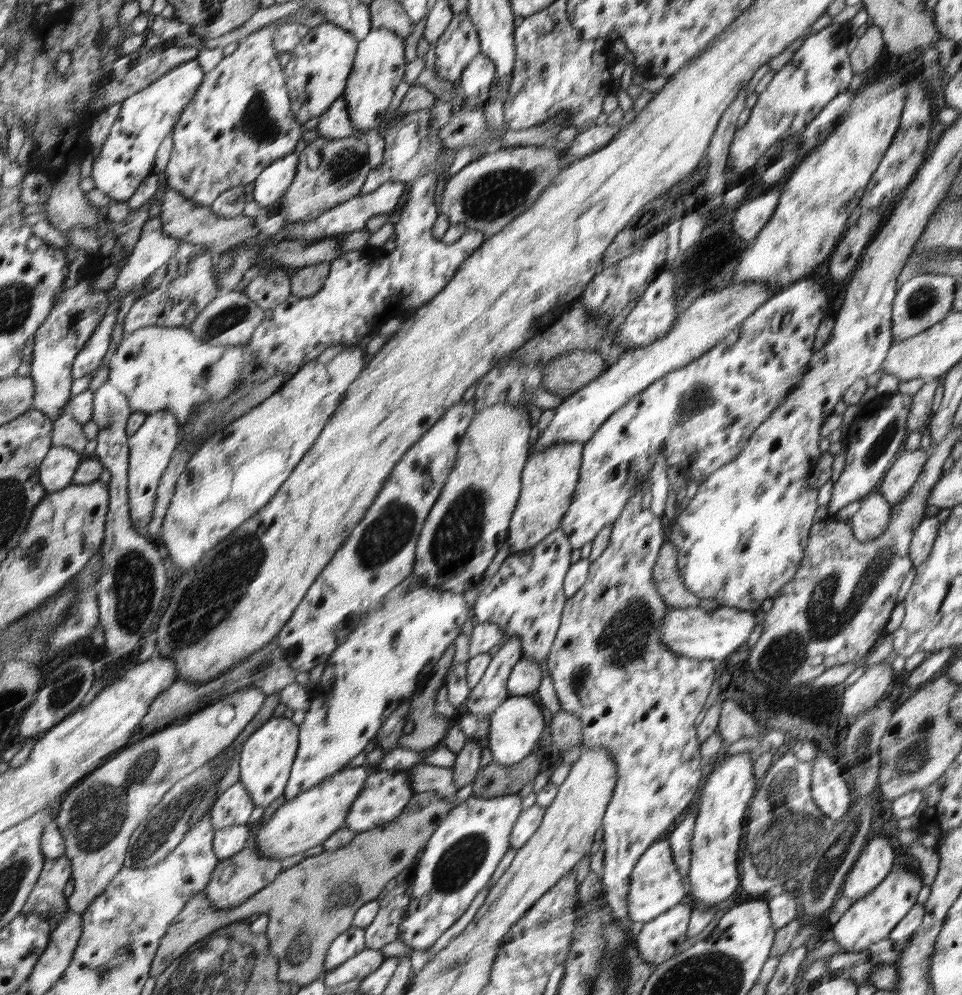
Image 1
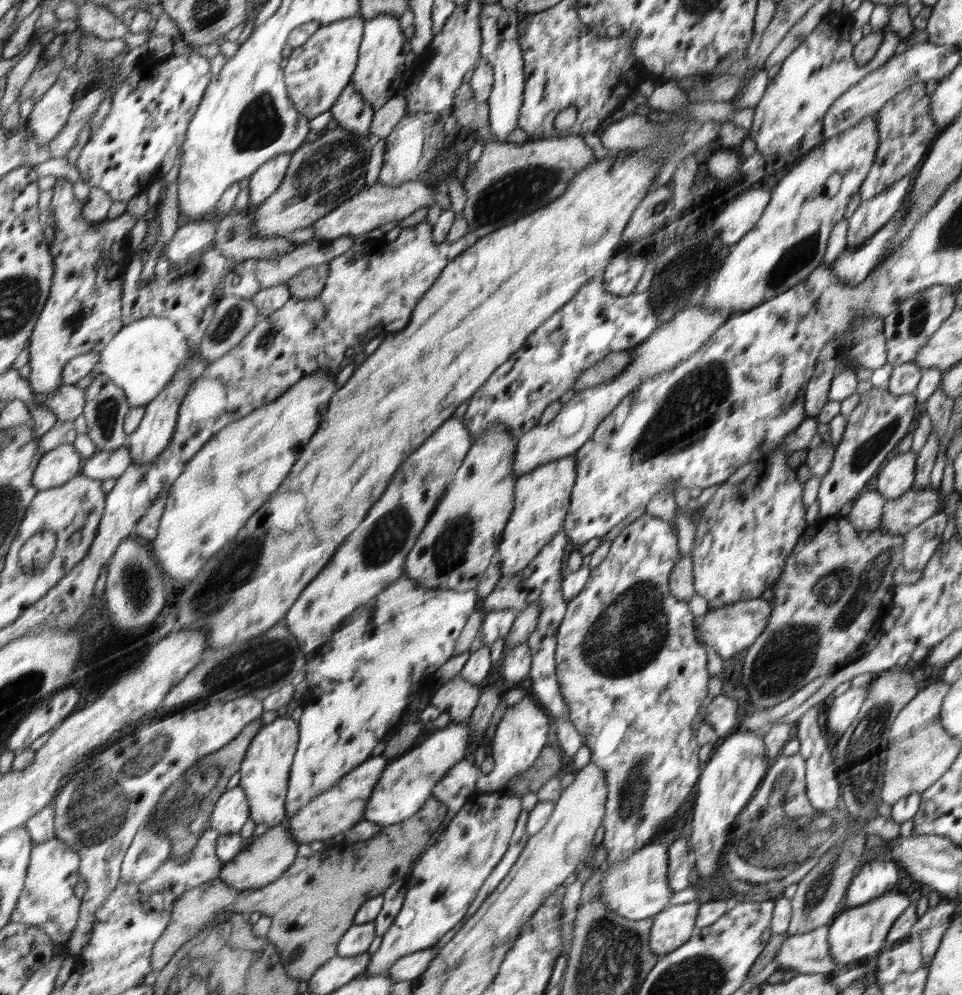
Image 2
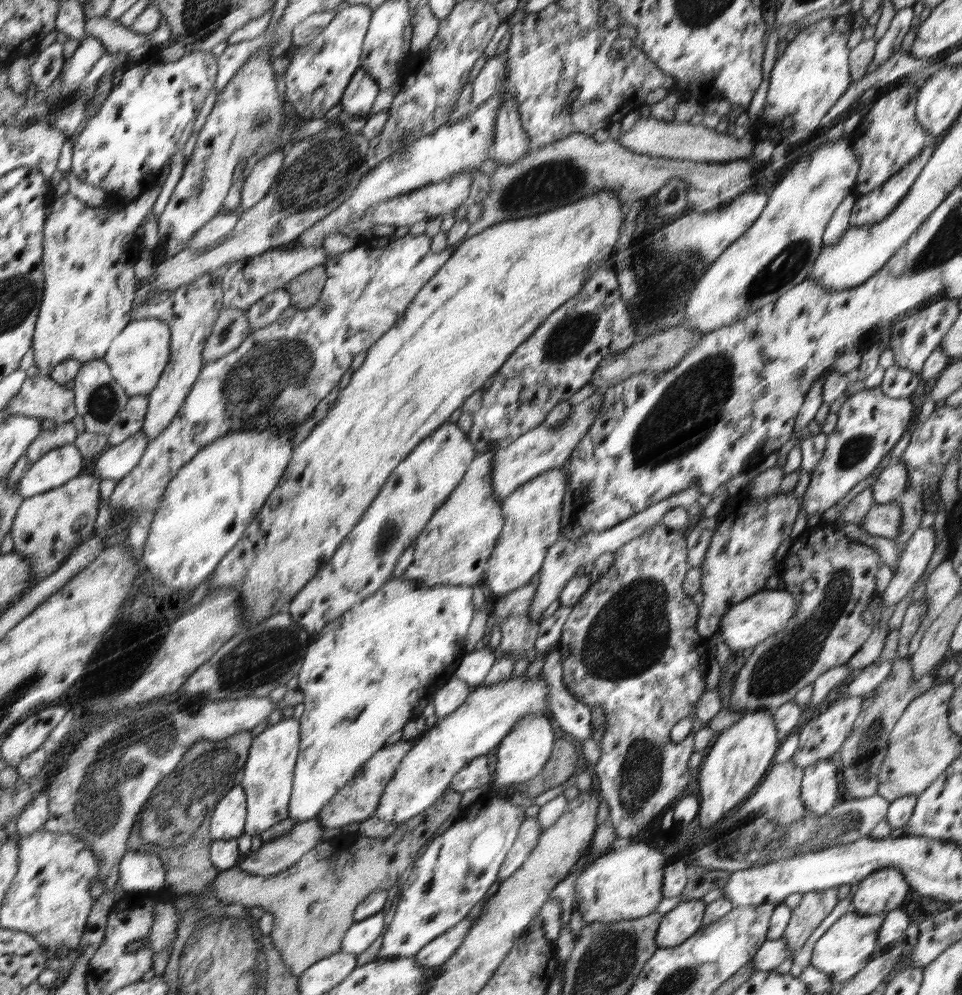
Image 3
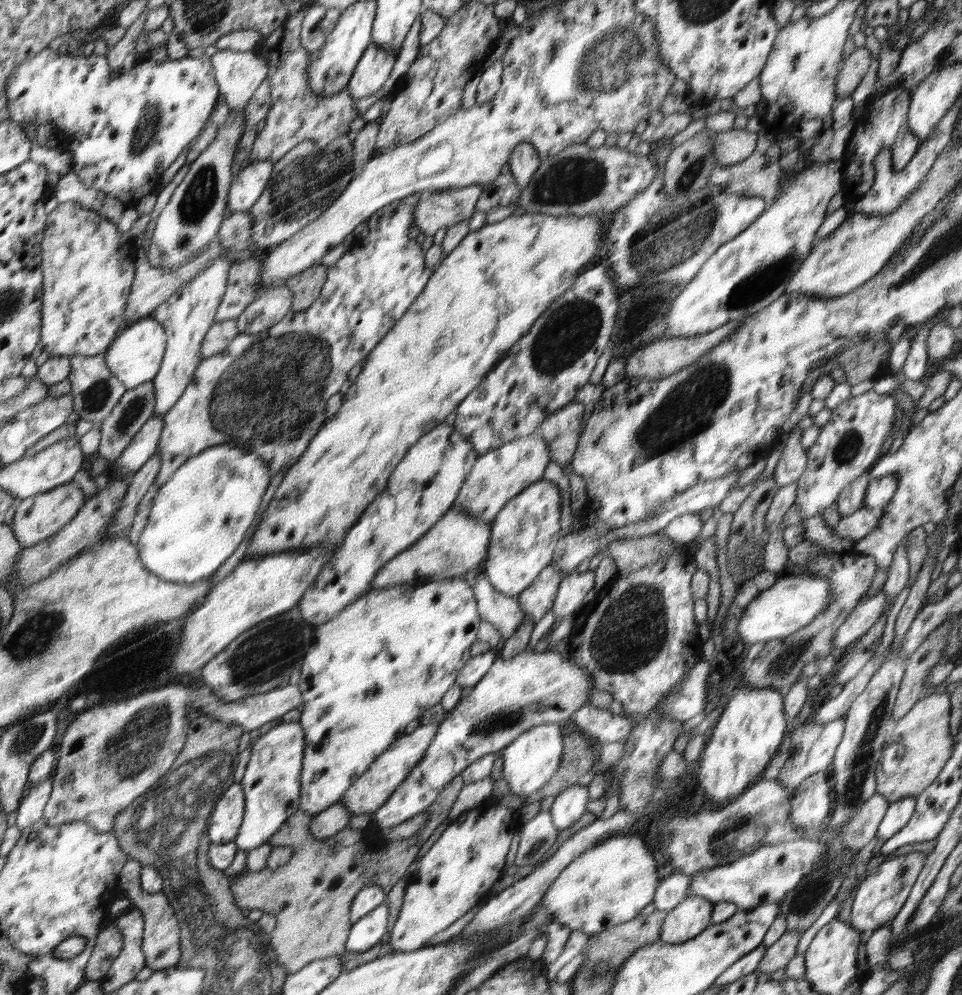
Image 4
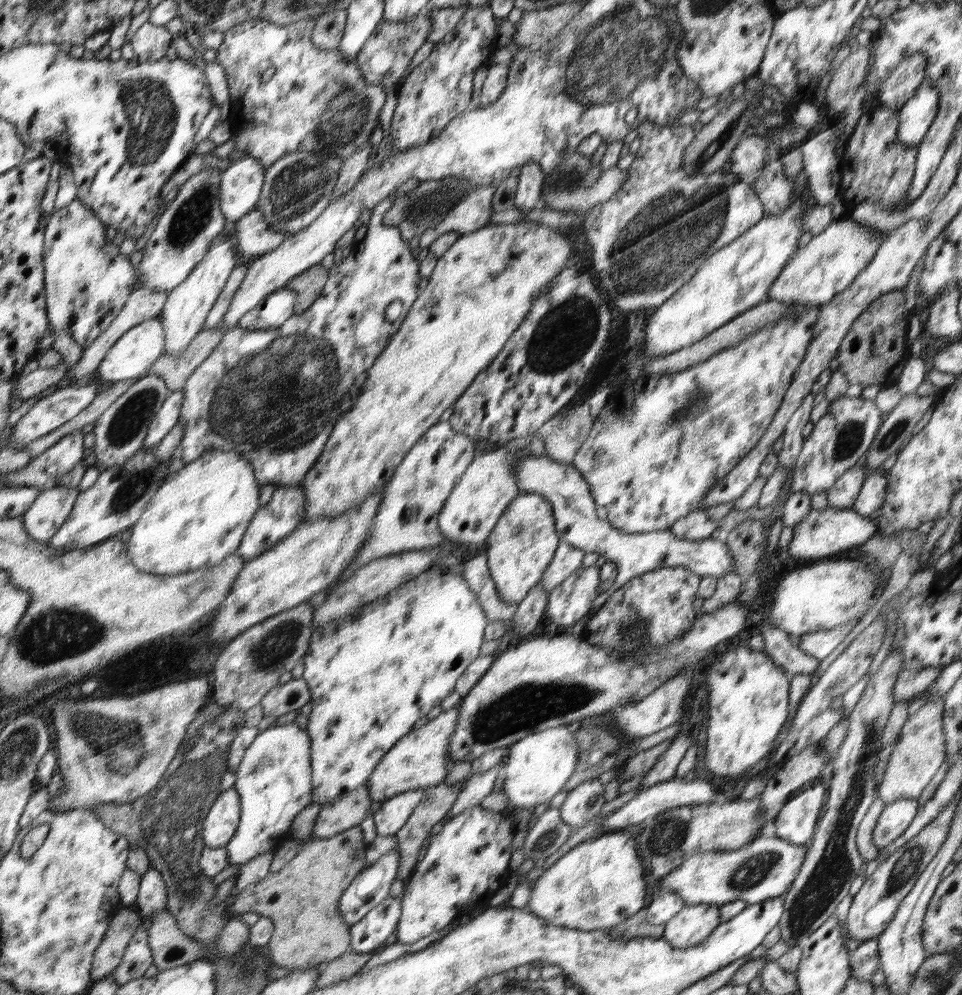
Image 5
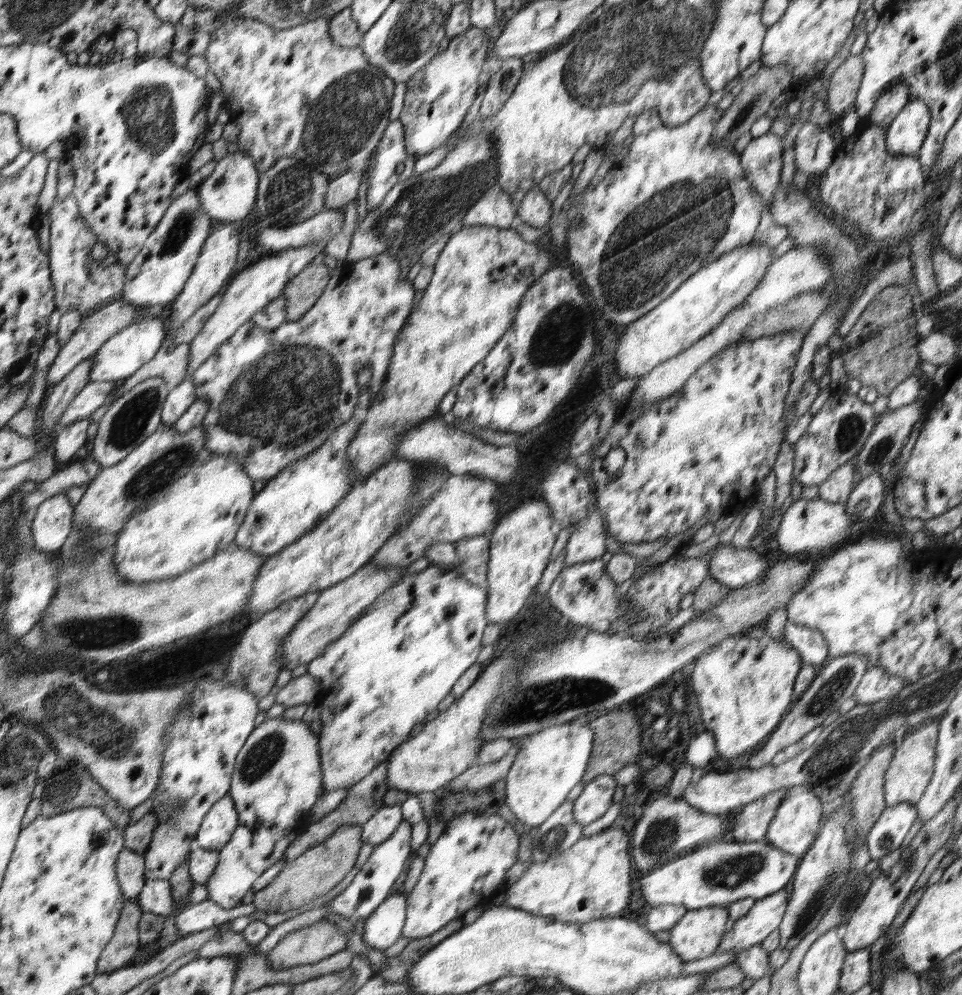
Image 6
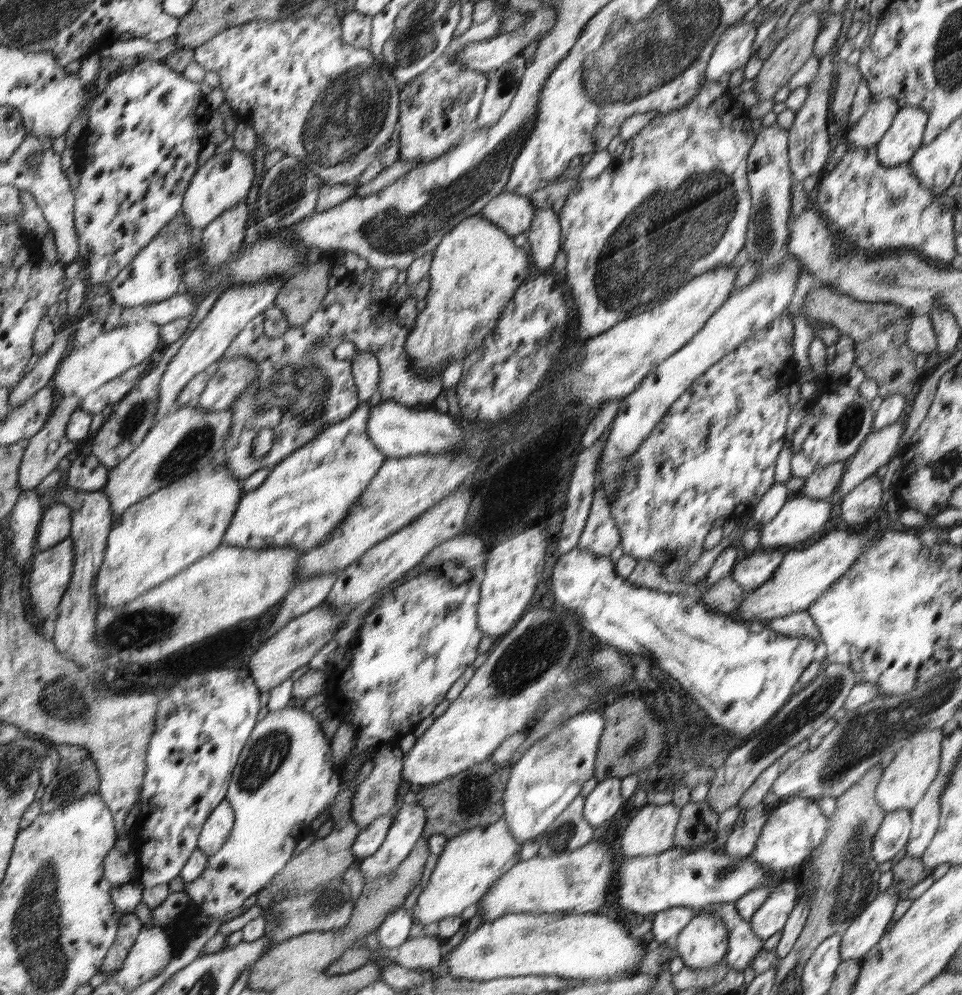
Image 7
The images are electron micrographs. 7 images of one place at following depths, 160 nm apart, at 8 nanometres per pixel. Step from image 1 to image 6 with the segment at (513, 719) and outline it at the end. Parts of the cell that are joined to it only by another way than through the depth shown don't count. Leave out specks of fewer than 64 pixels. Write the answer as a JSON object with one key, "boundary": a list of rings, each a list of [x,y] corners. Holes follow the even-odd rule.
{"boundary":[[[579,719],[533,733],[522,744],[504,779],[506,804],[526,828],[536,829],[560,804],[566,802],[569,792],[582,780],[587,770],[594,738],[589,720]]]}

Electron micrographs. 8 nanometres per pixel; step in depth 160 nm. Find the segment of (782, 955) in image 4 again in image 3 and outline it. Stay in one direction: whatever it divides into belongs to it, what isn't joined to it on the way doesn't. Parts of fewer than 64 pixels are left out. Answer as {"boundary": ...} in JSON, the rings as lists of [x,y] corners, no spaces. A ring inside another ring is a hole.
{"boundary":[[[838,887],[822,891],[811,890],[805,893],[804,897],[800,899],[799,905],[791,910],[791,920],[782,936],[786,940],[787,949],[790,949],[793,953],[798,952],[820,923],[834,910],[838,901]]]}

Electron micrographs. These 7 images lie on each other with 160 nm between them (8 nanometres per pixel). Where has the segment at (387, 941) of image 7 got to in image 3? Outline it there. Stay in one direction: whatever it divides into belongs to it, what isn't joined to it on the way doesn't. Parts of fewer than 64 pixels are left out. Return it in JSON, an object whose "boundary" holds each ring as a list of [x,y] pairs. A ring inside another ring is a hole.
{"boundary":[[[377,912],[368,918],[354,922],[351,929],[344,936],[342,950],[353,955],[362,955],[368,947],[378,940],[384,930],[384,913]]]}

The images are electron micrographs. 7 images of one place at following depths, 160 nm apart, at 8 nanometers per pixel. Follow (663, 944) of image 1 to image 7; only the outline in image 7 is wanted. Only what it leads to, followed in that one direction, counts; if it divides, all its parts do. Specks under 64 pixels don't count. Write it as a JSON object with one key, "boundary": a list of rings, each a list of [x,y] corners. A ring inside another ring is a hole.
{"boundary":[[[695,912],[677,937],[677,956],[692,969],[708,968],[722,959],[730,948],[728,930],[716,915]]]}

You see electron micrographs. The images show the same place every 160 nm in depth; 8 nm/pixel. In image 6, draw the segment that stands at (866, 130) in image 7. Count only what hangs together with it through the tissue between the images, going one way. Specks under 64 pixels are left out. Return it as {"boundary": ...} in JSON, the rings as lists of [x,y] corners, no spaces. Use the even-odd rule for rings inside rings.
{"boundary":[[[898,84],[875,100],[874,107],[868,116],[872,125],[887,127],[896,118],[909,101],[909,86]]]}

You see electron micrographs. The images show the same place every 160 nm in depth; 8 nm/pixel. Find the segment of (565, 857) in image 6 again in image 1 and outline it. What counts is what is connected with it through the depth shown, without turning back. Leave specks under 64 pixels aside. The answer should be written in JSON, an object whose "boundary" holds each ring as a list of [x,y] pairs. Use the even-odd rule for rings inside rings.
{"boundary":[[[660,838],[644,852],[631,873],[627,896],[628,918],[639,926],[650,922],[682,902],[685,894],[682,877],[678,874],[678,868],[670,852],[670,842]]]}

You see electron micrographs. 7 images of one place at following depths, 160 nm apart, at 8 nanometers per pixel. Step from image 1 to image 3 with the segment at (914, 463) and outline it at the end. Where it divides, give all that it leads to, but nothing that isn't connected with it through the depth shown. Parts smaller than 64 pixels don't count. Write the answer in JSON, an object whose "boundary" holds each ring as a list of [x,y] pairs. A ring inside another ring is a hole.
{"boundary":[[[902,461],[888,465],[871,487],[875,504],[886,504],[896,500],[908,485],[906,467]]]}

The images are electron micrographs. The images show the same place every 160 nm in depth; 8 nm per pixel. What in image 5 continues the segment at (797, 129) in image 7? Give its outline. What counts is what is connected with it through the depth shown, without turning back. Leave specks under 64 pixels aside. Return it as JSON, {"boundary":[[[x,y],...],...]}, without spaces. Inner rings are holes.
{"boundary":[[[833,129],[806,138],[800,145],[803,170],[808,175],[808,188],[813,194],[815,204],[831,204],[834,218],[838,220],[847,205],[840,195],[842,174],[835,146],[836,136]]]}

